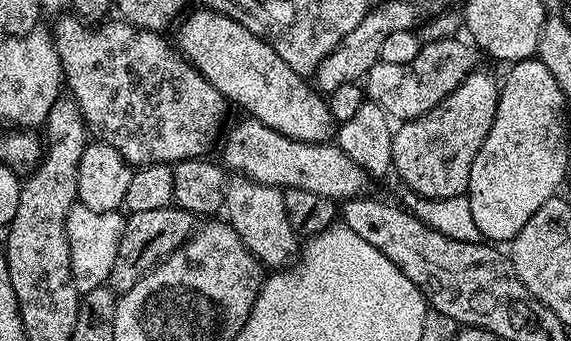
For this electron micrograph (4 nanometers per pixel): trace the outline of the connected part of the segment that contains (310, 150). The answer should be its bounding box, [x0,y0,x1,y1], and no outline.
[222,117,369,201]

